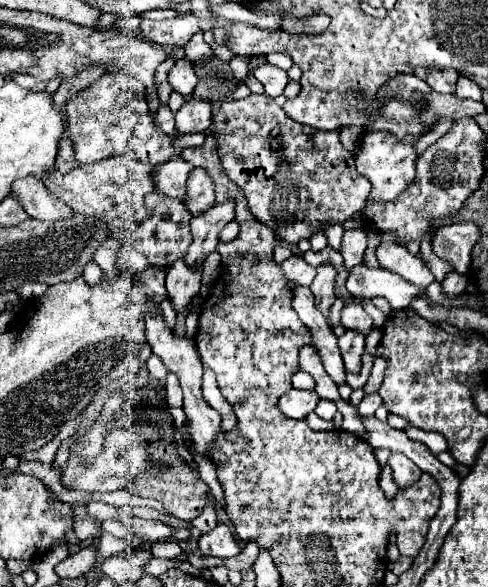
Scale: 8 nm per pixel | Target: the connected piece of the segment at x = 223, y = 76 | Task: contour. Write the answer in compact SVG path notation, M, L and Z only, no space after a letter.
M213 58L205 64L195 64L195 72L199 76L199 84L195 86L193 94L199 98L209 98L211 102L223 100L237 88L229 62L219 58Z

